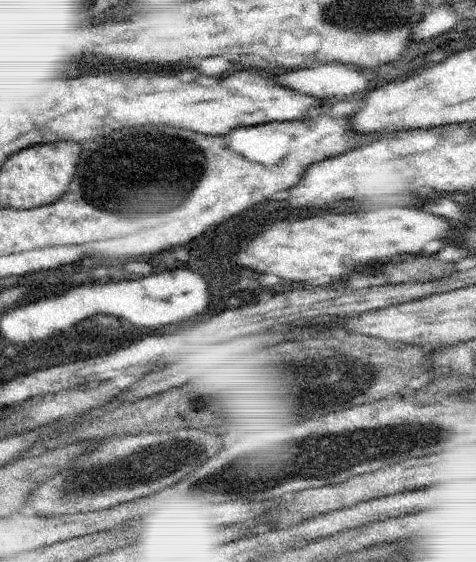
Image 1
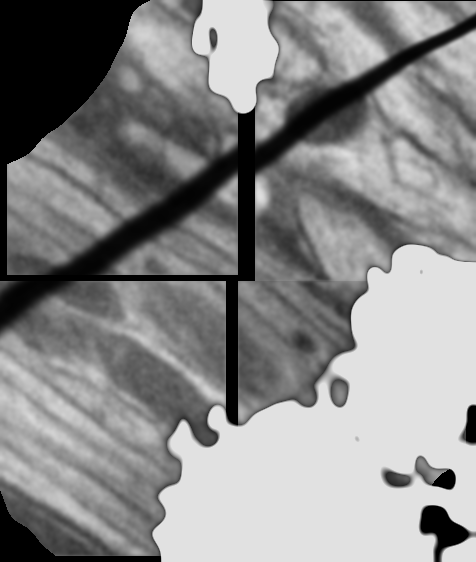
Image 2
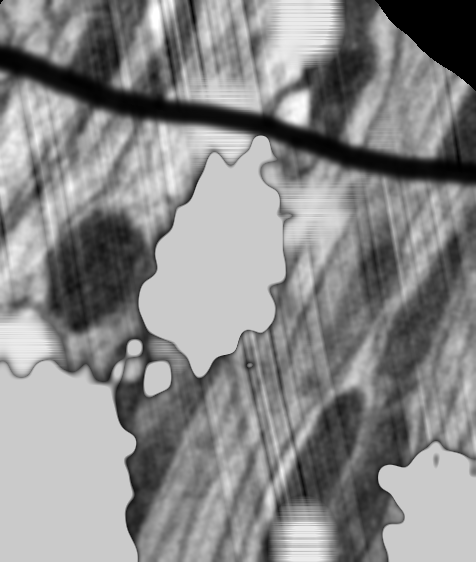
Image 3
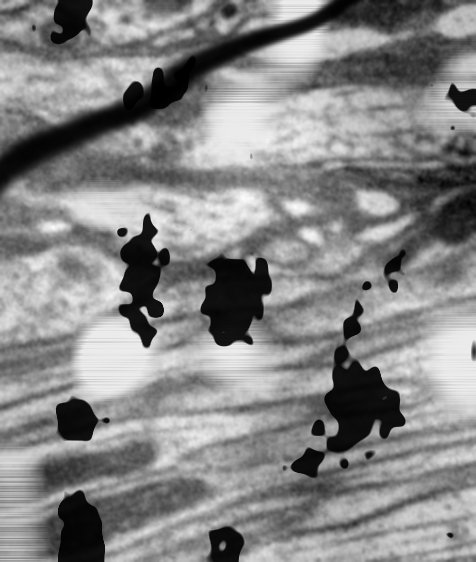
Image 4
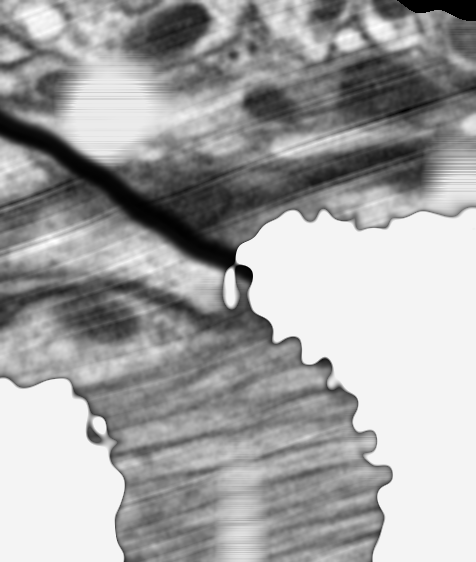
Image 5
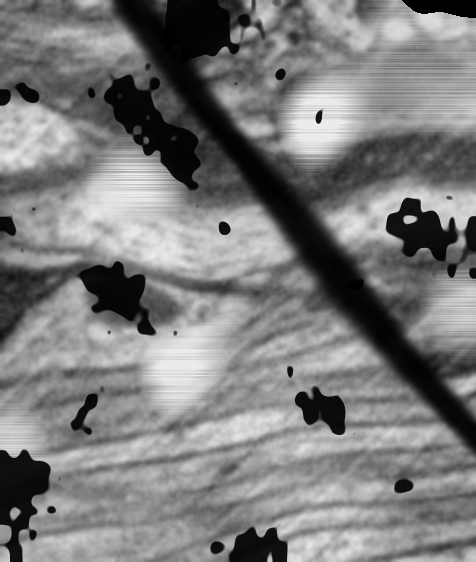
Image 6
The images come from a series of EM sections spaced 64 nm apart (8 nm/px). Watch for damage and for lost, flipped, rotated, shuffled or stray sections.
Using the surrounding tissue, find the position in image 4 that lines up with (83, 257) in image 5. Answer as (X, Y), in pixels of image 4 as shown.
(45, 200)

